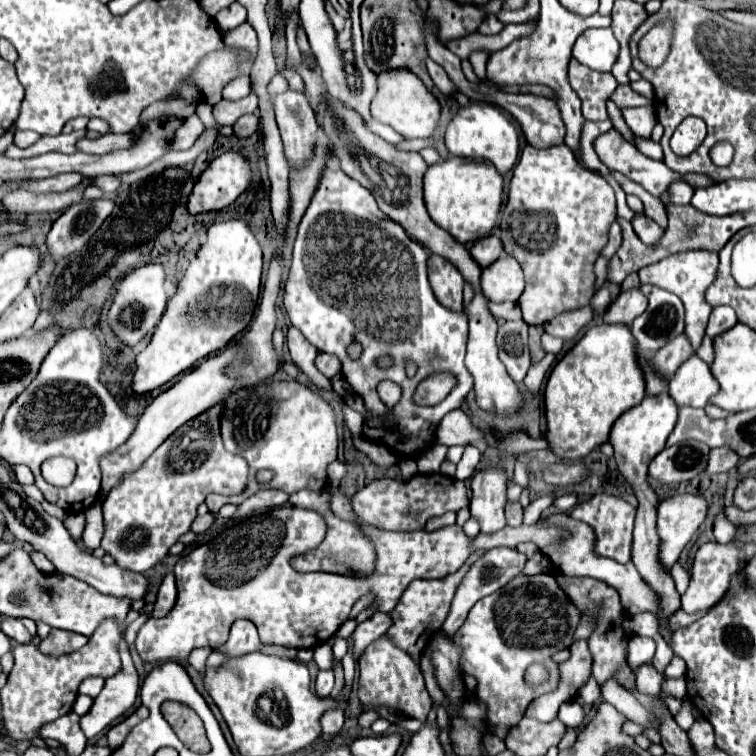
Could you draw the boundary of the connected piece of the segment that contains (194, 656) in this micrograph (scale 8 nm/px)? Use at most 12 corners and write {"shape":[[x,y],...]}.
{"shape":[[210,647],[194,649],[188,663],[196,671],[204,671]]}

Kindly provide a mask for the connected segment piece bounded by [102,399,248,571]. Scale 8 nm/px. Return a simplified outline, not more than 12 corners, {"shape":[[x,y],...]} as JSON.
{"shape":[[224,399],[172,433],[102,503],[102,549],[148,571],[208,493],[248,465],[224,449]]}

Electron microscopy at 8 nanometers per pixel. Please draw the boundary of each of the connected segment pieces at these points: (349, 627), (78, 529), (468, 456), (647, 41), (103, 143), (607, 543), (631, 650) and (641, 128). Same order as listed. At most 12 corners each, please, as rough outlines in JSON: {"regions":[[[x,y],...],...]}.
{"regions":[[[348,619],[344,625],[338,629],[327,643],[332,646],[337,636],[350,637],[350,633],[356,629],[356,619]],[[84,513],[66,517],[64,525],[78,541],[86,527]],[[466,445],[456,477],[471,478],[480,462],[481,452]],[[664,21],[638,45],[640,59],[658,67],[670,47],[672,23]],[[128,133],[80,139],[76,149],[102,155],[122,149]],[[614,495],[578,503],[570,517],[596,531],[596,553],[630,561],[636,508]],[[634,635],[628,643],[628,665],[650,663],[656,643]],[[654,107],[622,109],[640,139],[650,139],[656,125]]]}

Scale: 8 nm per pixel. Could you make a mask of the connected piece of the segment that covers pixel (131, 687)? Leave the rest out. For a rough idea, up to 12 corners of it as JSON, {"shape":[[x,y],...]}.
{"shape":[[121,633],[120,673],[106,679],[80,719],[86,739],[104,731],[138,697],[138,672]]}

